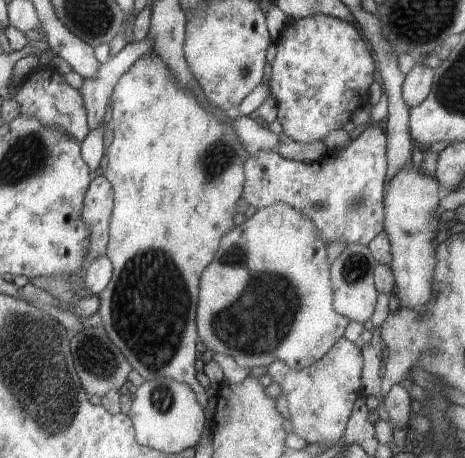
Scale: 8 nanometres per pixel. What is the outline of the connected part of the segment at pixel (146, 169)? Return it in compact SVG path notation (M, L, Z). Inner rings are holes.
M154 52L142 55L115 84L111 94L112 99L112 130L114 138L112 144L106 148L108 156L108 167L104 169L103 175L110 181L114 193L114 204L109 222L109 243L107 245L107 257L113 264L113 275L108 286L98 294L99 309L103 327L106 329L110 340L116 344L117 348L127 358L134 370L137 370L146 381L155 378L174 379L192 387L196 393L198 402L206 408L208 406L208 394L206 389L200 385L196 379L196 362L200 358L197 349L200 340L197 331L197 302L199 299L199 280L204 269L212 262L216 248L220 244L222 237L231 231L234 225L236 202L243 193L245 181L244 163L250 156L245 149L243 142L238 138L235 128L230 123L223 123L214 113L203 109L198 97L188 89L182 90L170 69L167 69L164 61Z

